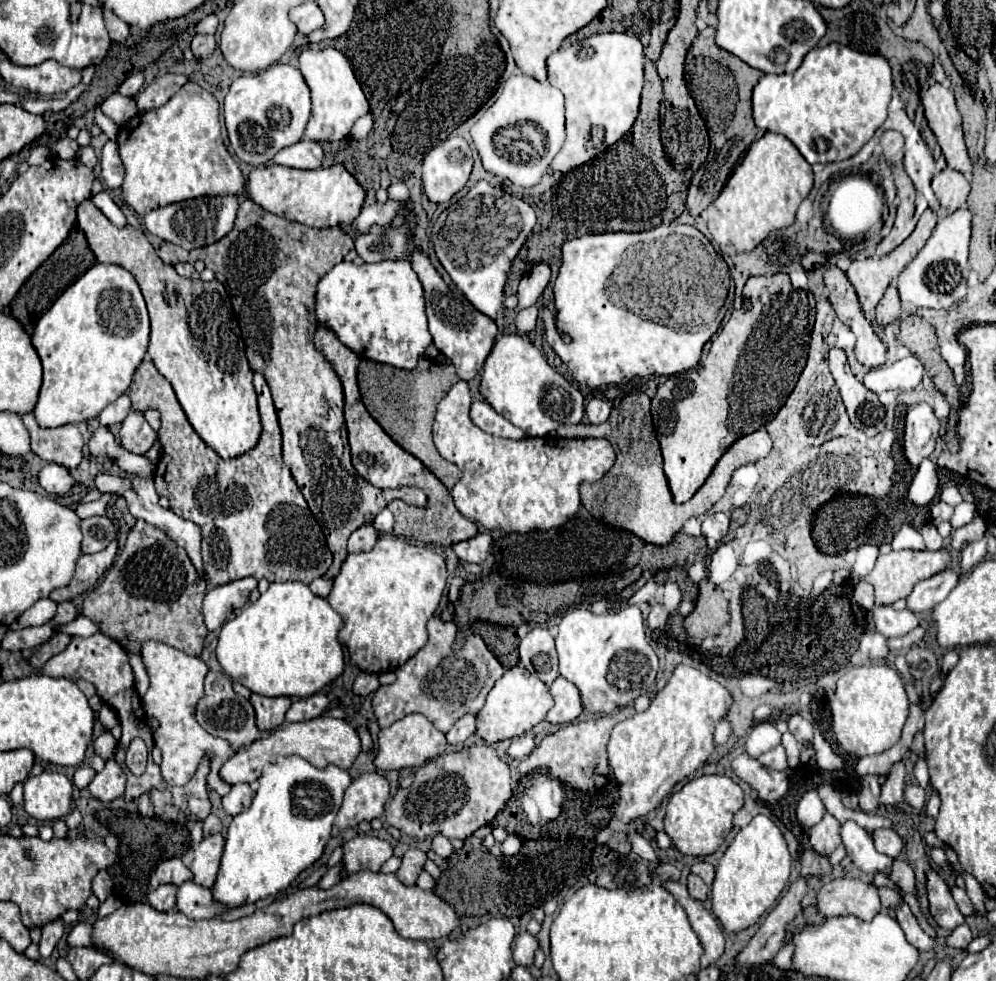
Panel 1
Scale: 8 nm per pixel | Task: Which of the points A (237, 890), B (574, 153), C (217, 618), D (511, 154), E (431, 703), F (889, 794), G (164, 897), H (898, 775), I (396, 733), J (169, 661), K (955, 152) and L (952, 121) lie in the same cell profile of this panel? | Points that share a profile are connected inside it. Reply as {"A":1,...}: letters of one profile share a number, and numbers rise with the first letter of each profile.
{"A":1,"B":2,"C":3,"D":4,"E":5,"F":6,"G":7,"H":6,"I":8,"J":9,"K":10,"L":10}

